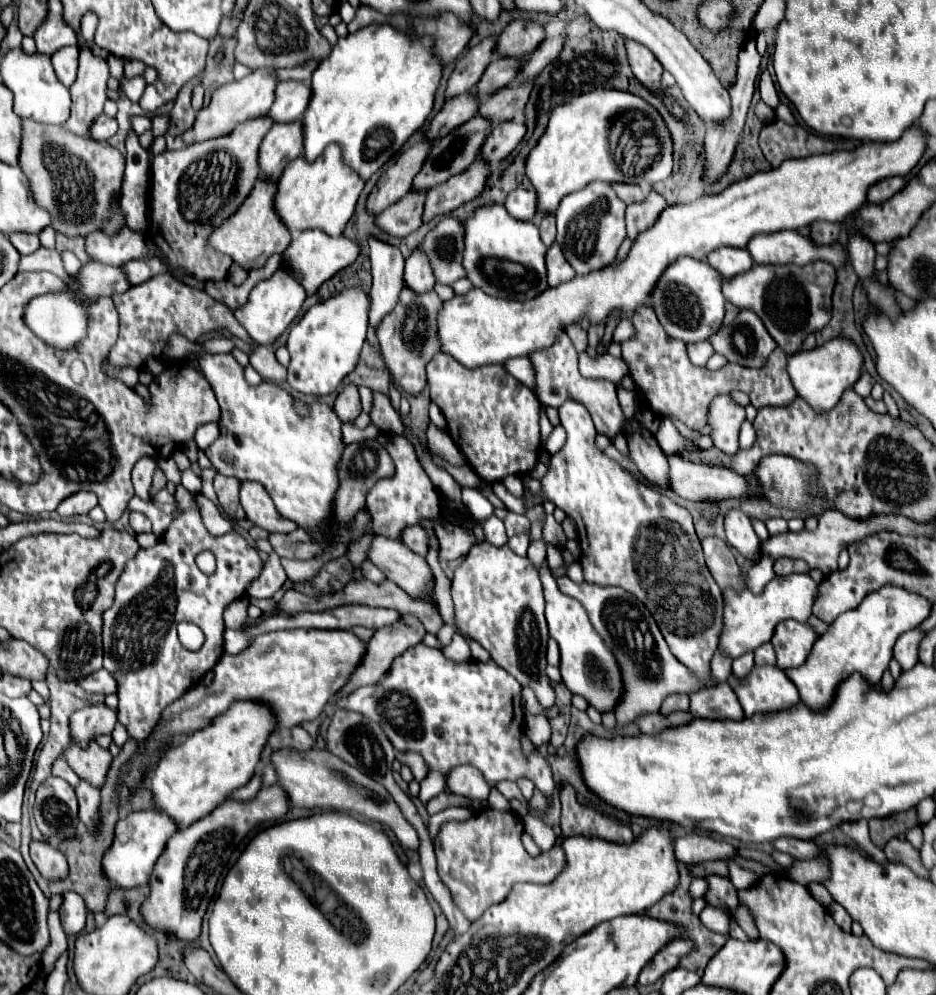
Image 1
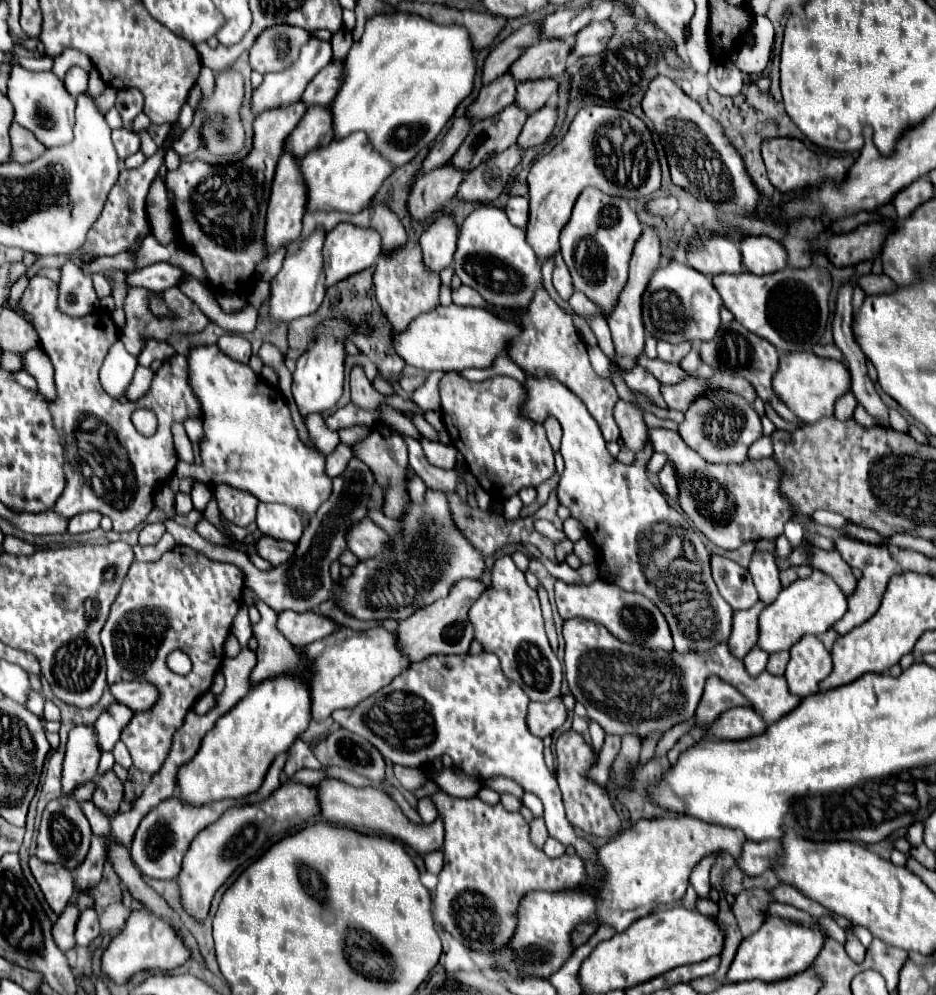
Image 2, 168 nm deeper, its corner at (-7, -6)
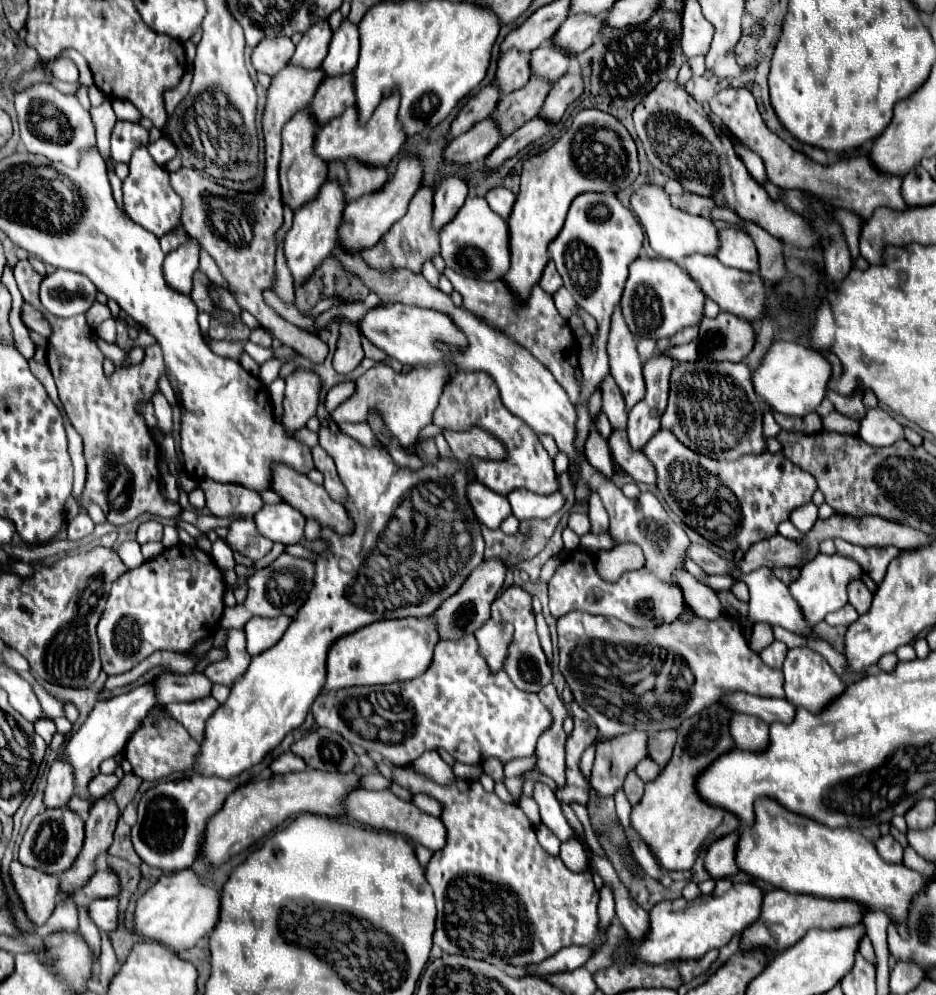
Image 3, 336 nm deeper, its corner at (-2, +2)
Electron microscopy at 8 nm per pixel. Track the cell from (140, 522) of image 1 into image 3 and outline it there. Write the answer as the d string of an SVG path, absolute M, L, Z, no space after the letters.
M148 520L144 524L140 524L138 528L138 542L146 544L146 542L160 542L162 540L162 524L156 520Z

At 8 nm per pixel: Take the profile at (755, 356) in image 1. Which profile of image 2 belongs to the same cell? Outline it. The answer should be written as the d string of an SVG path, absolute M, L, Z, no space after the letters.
M731 322L729 326L723 326L717 336L713 340L707 340L707 342L701 342L699 344L699 352L701 352L701 358L705 364L709 364L713 370L723 370L723 372L729 372L733 376L743 376L747 378L761 400L767 400L775 412L785 418L785 420L791 420L799 426L803 426L803 422L791 414L791 410L781 402L781 398L777 398L777 394L773 394L773 374L777 372L777 362L779 362L779 352L765 340L765 338L759 338L757 334L745 330L745 326L741 326L739 322Z

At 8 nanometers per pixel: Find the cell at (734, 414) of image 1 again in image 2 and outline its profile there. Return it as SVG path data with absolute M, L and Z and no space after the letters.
M715 390L715 394L695 400L685 422L679 426L679 434L689 448L693 448L707 462L745 462L747 448L761 436L761 420L753 406L741 396L725 390Z

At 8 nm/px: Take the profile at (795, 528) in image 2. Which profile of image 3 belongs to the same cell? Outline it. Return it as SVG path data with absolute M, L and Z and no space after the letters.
M814 504L800 506L790 514L790 520L802 534L808 534L808 530L812 530L814 522L818 520L818 508Z

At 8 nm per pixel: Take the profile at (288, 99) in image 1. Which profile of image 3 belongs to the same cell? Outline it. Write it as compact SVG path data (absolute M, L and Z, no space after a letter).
M344 18L340 28L332 36L328 56L324 58L320 68L326 72L326 76L352 72L358 62L358 52L360 52L358 24L348 22L348 18Z

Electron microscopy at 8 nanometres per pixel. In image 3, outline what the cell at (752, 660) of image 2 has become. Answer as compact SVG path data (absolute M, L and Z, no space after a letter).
M756 624L756 626L754 626L754 632L752 632L752 644L750 644L750 648L752 648L756 654L760 654L760 650L762 650L764 646L772 644L772 642L774 642L772 626L768 626L768 624Z

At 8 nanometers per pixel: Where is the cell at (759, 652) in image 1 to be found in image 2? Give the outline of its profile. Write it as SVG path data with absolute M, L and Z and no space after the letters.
M773 652L773 654L769 654L767 672L771 672L771 674L779 674L779 676L781 676L781 674L785 672L787 660L789 660L789 654L787 654L787 652Z

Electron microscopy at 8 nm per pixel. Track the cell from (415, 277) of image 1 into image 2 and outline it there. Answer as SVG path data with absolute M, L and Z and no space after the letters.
M451 216L437 218L419 238L423 250L423 262L427 270L439 274L447 266L453 264L455 244L457 244L457 228Z

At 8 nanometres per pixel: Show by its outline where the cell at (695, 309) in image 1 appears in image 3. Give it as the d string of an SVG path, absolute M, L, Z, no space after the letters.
M638 258L630 266L630 276L620 302L624 320L636 338L672 338L686 326L696 326L704 312L700 286L672 260Z

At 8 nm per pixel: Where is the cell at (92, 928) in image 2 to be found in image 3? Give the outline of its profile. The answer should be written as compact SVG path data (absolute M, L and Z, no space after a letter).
M118 896L94 900L88 906L90 906L90 918L100 930L112 932L118 928Z

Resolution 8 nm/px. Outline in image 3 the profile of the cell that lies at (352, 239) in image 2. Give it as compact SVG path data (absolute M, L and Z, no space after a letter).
M404 156L404 158L400 158L398 164L396 164L394 176L380 190L376 190L372 194L366 194L364 198L348 202L348 206L344 210L344 222L342 222L340 234L338 234L338 244L344 246L346 250L360 252L366 246L372 246L374 242L378 242L382 238L382 234L396 220L400 220L406 214L412 196L416 194L416 190L422 184L422 178L424 178L424 164L422 164L420 156Z

